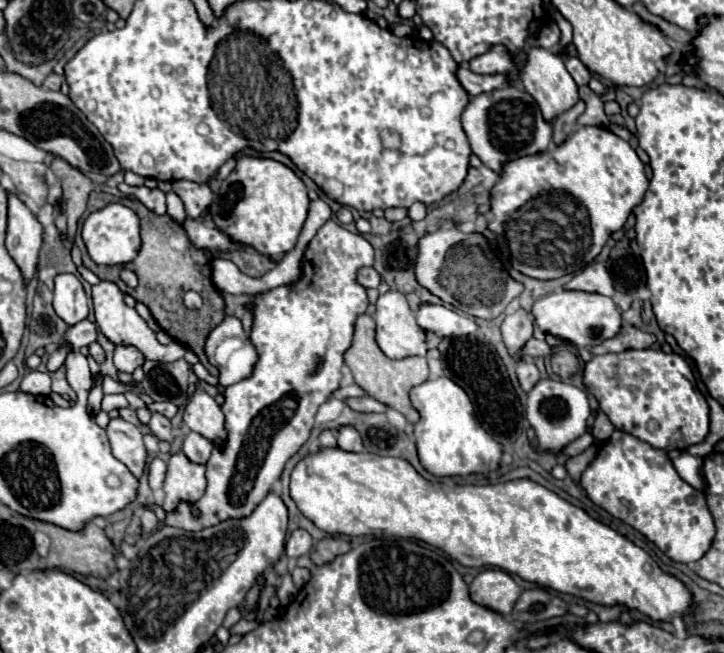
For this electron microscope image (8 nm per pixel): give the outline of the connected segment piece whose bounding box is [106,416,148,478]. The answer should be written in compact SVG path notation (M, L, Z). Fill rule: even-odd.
M110 418L108 426L106 426L106 434L112 446L112 454L128 466L128 470L140 478L146 466L146 448L144 448L144 440L142 440L142 432L126 422L124 418Z

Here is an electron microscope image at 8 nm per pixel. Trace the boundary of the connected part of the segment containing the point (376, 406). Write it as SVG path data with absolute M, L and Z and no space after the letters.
M362 396L362 398L348 398L346 404L356 410L356 412L386 412L388 406L378 402L376 398L372 396Z

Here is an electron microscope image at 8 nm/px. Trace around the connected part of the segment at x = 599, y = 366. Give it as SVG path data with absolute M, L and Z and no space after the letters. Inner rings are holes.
M648 348L648 350L624 350L620 354L592 356L592 360L584 368L584 384L600 402L600 410L604 414L608 414L610 422L618 430L624 430L624 432L648 442L650 446L656 446L656 448L662 448L668 452L686 450L688 446L698 444L708 436L708 404L696 388L690 364L674 352L664 354L662 350ZM648 420L656 420L660 424L658 430L650 432L646 428Z

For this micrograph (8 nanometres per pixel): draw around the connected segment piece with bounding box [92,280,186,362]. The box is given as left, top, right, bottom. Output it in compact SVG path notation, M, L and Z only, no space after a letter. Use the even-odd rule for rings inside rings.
M100 280L96 286L92 286L92 300L94 300L94 312L96 312L96 324L98 330L102 334L106 334L108 340L116 342L128 342L132 346L136 346L146 360L158 360L158 362L176 362L180 358L184 358L184 348L178 342L170 342L168 346L162 346L156 336L154 330L148 326L148 322L134 310L128 308L124 304L124 294L120 292L120 288L114 282L108 280Z

